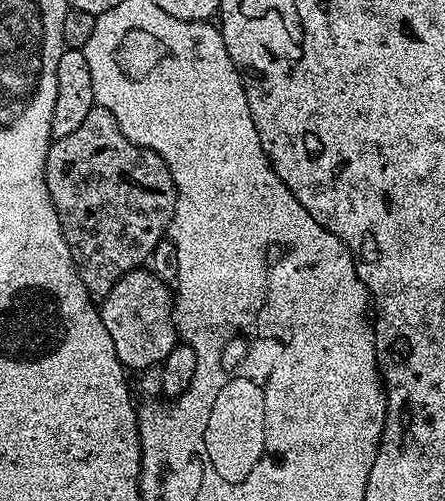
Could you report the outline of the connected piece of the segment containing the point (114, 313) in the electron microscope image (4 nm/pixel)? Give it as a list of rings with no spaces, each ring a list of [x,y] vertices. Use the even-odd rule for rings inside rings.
[[[149,269],[126,273],[110,289],[105,299],[99,300],[102,325],[114,341],[114,353],[129,372],[139,373],[147,367],[159,367],[178,342],[178,328],[174,318],[174,291]]]

